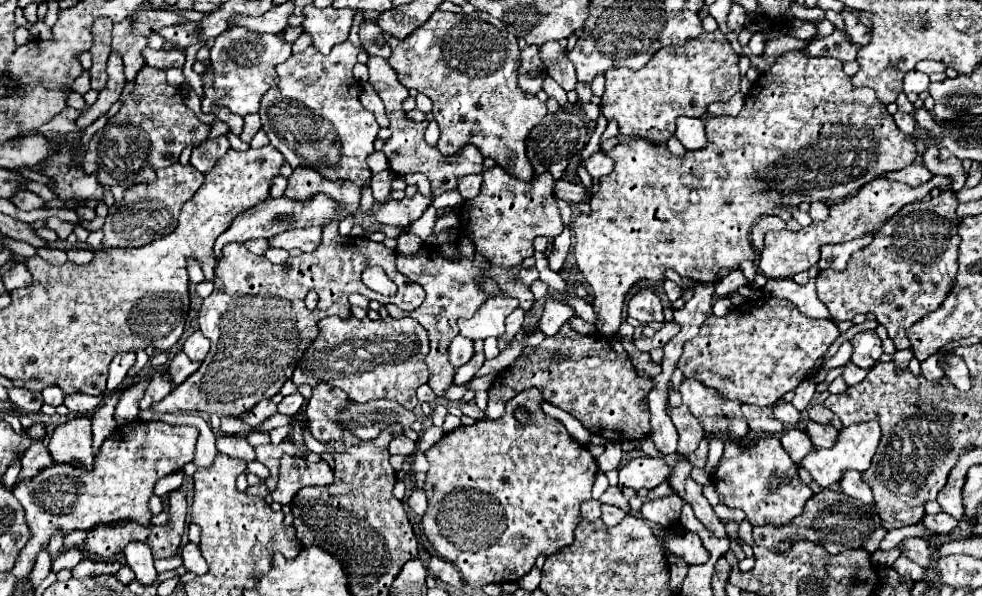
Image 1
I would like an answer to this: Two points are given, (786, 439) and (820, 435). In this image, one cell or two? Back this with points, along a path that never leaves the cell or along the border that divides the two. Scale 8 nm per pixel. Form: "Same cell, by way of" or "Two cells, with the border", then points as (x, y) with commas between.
Two cells, with the border (802, 427), (804, 431), (806, 431), (806, 433), (809, 435), (809, 438), (811, 438), (811, 440), (814, 442), (815, 448)

